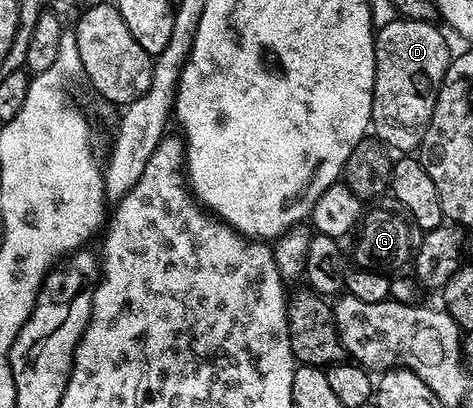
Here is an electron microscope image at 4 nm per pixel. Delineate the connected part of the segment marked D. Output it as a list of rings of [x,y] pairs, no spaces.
[[[397,16],[392,23],[377,29],[375,35],[376,75],[370,126],[375,137],[393,151],[412,152],[426,136],[440,85],[454,54],[448,51],[443,32],[432,22]]]

